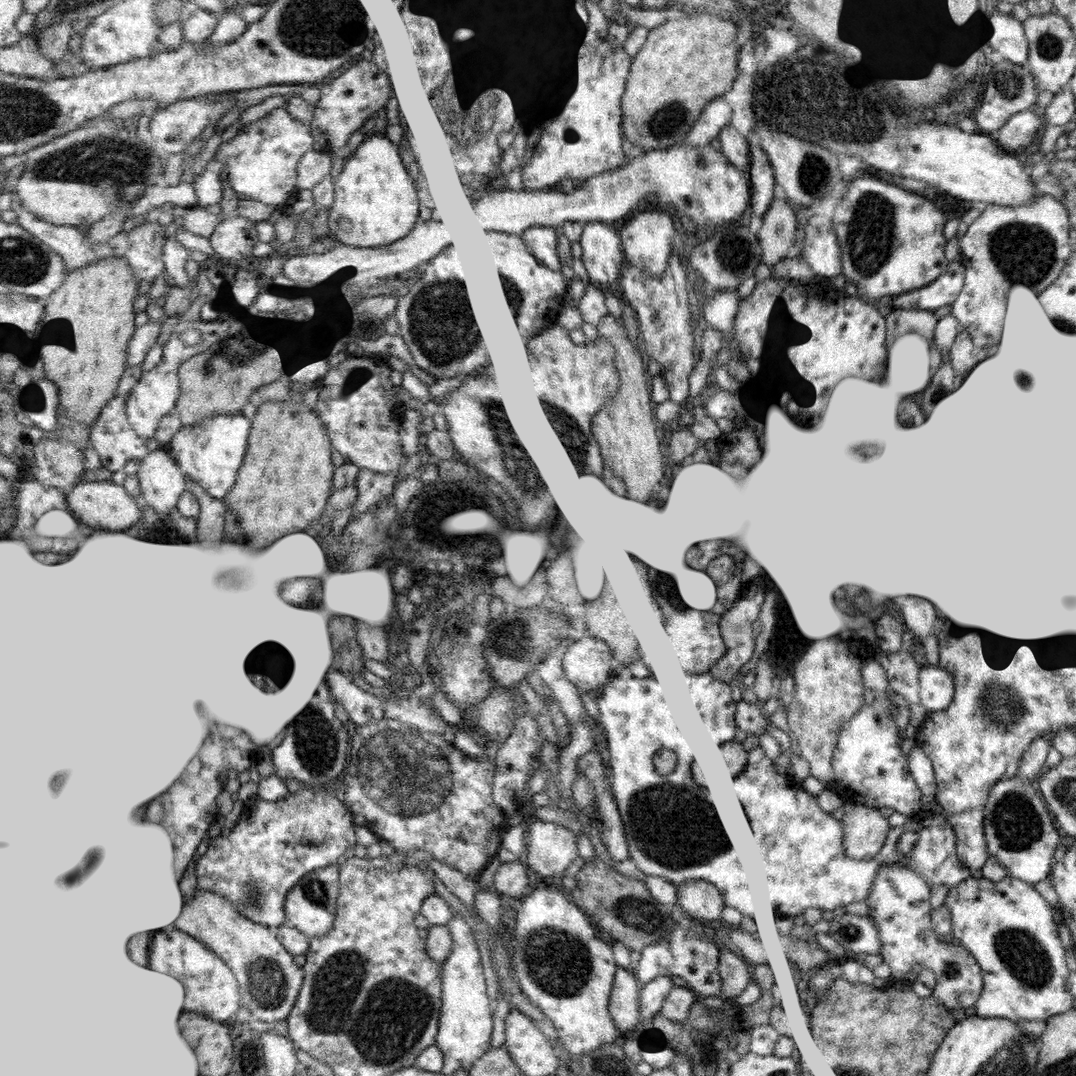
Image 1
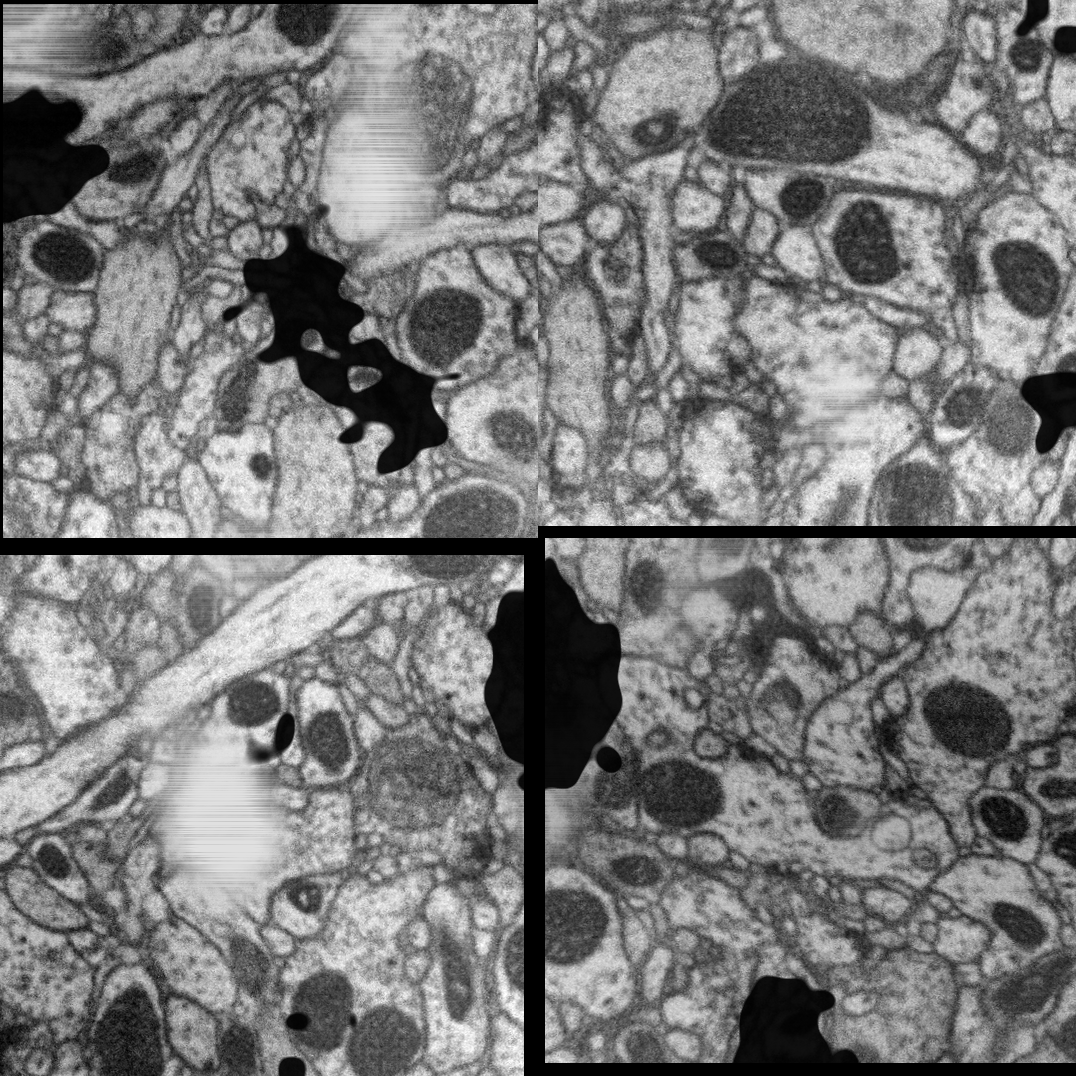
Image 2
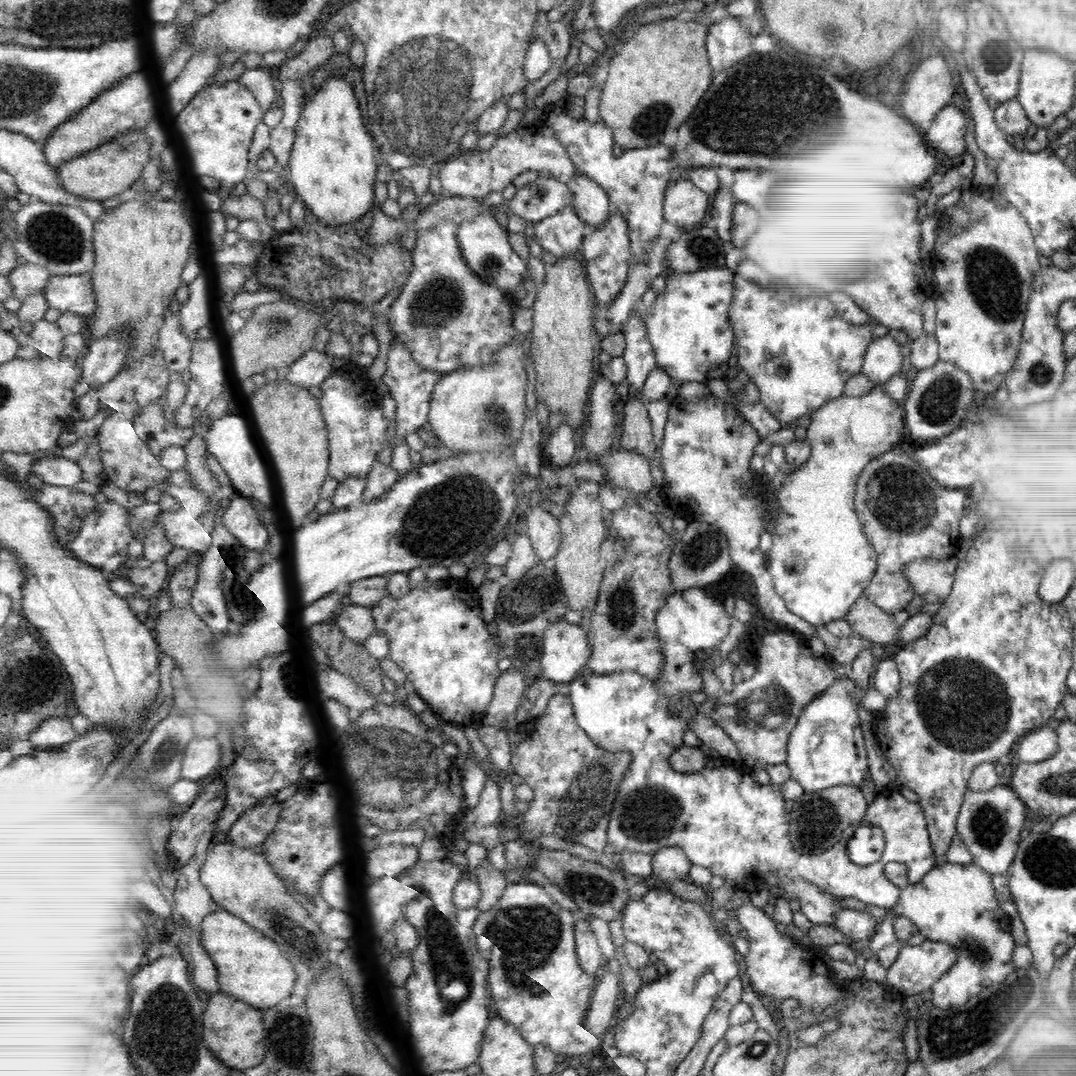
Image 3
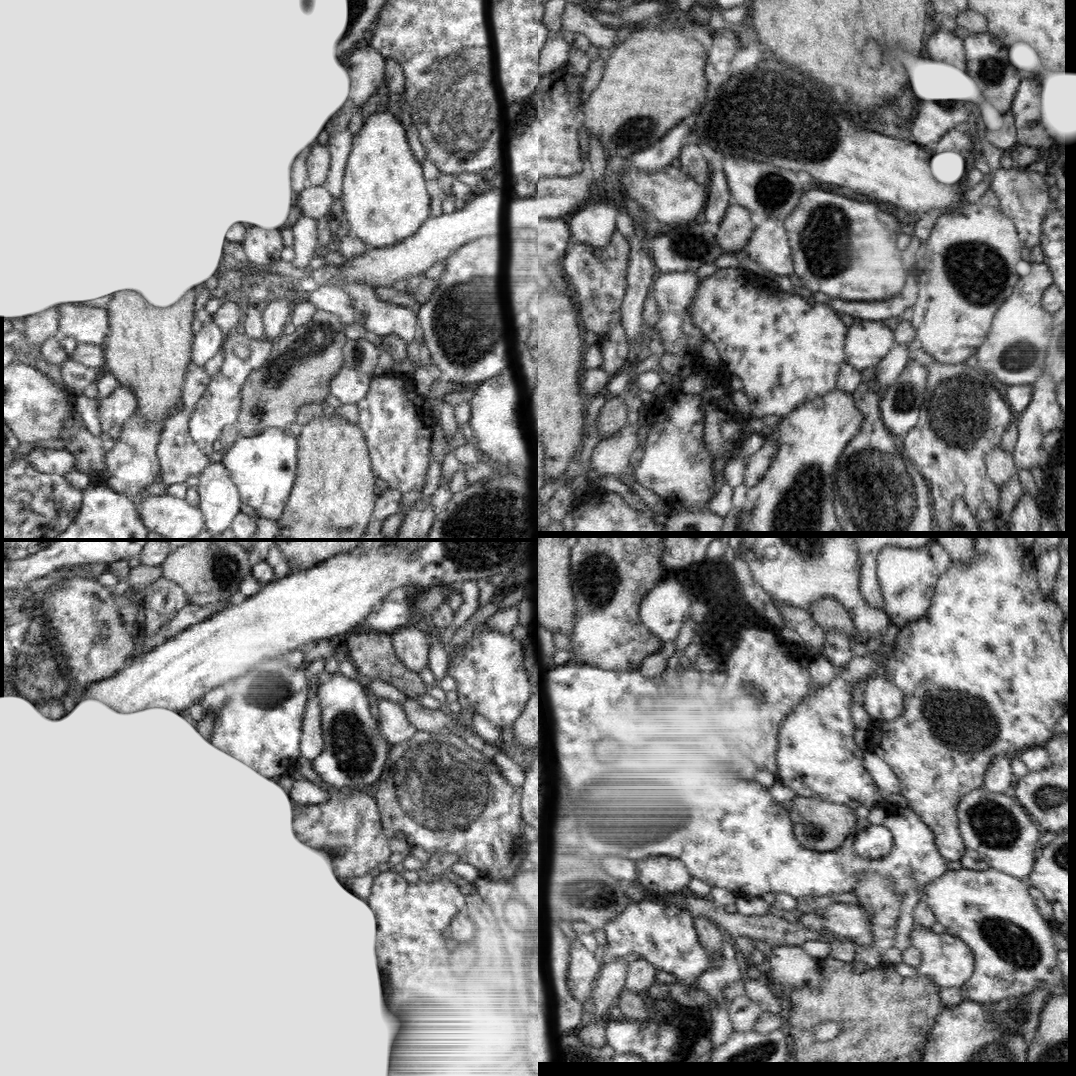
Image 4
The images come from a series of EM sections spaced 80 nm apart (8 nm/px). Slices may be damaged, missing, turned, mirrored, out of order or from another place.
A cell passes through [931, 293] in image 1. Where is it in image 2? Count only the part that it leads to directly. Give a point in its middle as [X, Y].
[886, 313]

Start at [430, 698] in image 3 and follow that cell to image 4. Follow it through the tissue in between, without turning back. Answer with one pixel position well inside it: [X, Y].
[489, 670]

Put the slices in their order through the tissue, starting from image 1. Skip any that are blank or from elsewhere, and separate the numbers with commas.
1, 4, 2, 3

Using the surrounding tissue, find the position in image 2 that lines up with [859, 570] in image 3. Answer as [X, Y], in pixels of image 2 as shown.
[870, 581]

